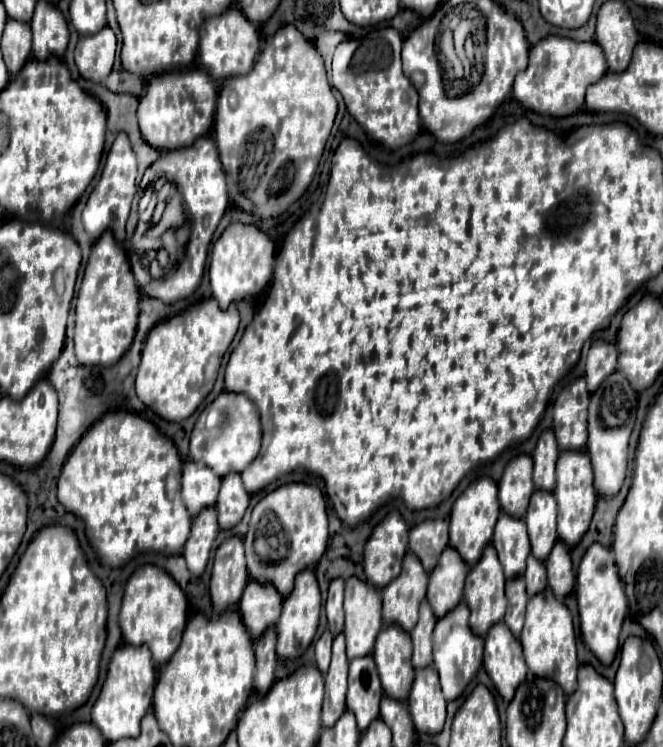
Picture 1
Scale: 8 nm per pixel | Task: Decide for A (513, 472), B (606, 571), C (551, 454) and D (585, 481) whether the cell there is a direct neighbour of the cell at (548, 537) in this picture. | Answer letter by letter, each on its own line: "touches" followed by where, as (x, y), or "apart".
A: touches (528, 504)
B: apart
C: touches (544, 490)
D: touches (557, 514)

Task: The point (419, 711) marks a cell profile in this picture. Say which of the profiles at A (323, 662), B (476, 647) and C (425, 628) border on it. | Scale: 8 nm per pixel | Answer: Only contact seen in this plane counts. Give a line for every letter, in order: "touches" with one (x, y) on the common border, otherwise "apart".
A: apart
B: touches (440, 683)
C: touches (424, 667)

